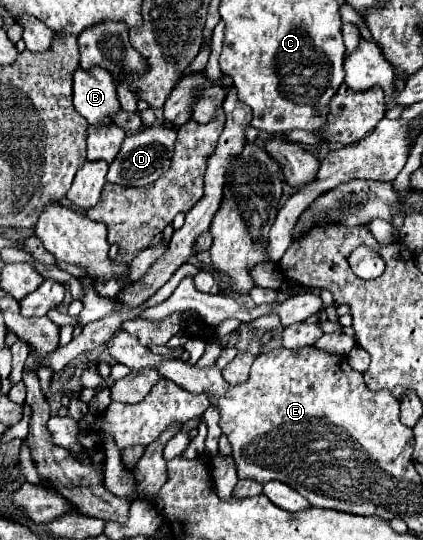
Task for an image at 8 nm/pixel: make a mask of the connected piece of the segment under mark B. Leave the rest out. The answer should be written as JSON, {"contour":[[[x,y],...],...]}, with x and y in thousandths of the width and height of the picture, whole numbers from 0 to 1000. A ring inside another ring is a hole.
{"contour":[[[243,124],[177,128],[173,191],[210,228],[262,228],[262,213],[286,206],[272,150]]]}

